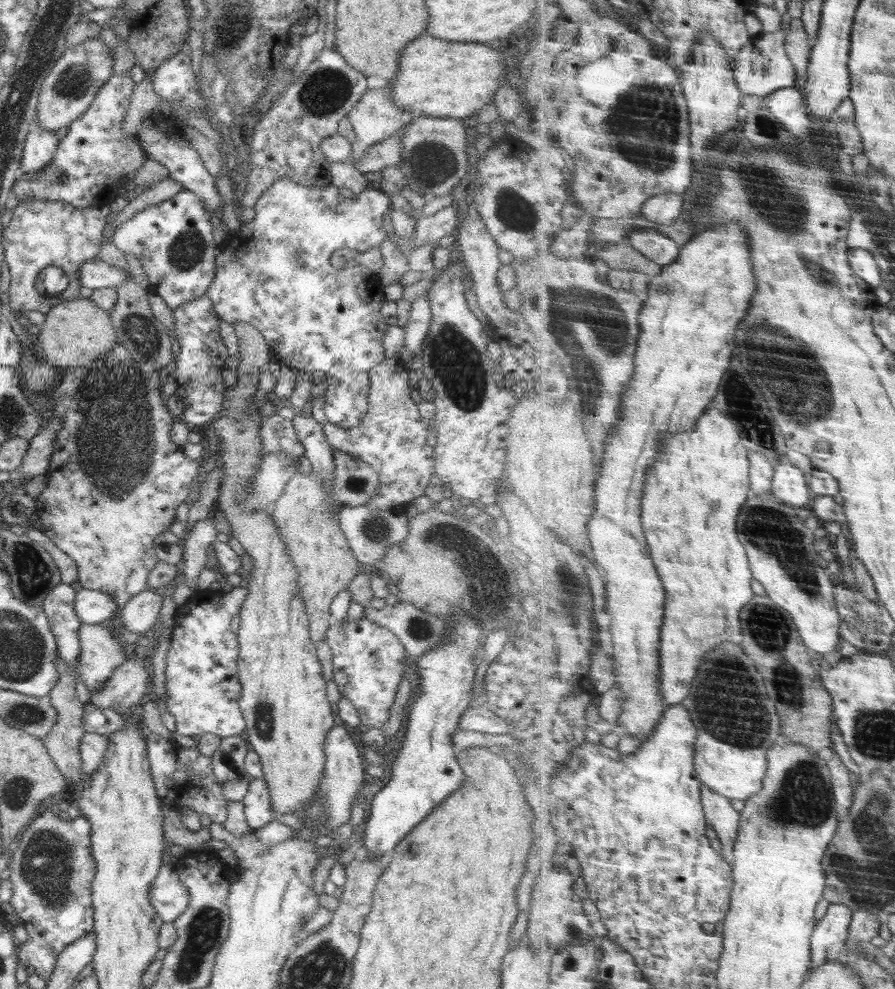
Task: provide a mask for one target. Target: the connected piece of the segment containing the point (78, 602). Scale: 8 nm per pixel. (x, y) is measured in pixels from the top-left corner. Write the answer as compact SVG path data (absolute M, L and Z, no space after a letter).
M83 589L76 594L74 613L83 624L103 624L118 614L116 601L106 593Z

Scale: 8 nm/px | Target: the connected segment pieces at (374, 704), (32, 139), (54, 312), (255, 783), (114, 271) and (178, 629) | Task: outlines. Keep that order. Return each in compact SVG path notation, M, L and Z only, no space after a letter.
M365 617L351 622L348 622L348 618L338 622L333 621L326 632L325 639L332 652L333 680L342 698L348 698L348 702L359 712L361 724L369 728L381 728L389 719L389 712L396 702L398 686L400 686L402 671L405 668L405 648L400 639L396 638L388 628L380 627Z
M35 125L35 128L26 136L21 170L23 172L42 170L55 156L58 144L56 132L52 133L47 128Z
M78 297L59 302L45 316L41 329L37 331L40 349L35 350L47 365L66 369L88 366L96 360L102 360L118 343L108 311L90 299Z
M254 779L250 781L246 796L241 800L244 805L248 826L253 830L266 826L274 820L271 813L271 800L266 781Z
M100 258L82 263L79 270L79 283L84 288L116 288L130 277L128 270L112 266Z
M237 587L230 592L198 592L182 606L178 606L170 648L166 654L166 702L167 711L175 718L176 732L186 738L197 738L210 733L220 738L242 735L246 719L239 706L242 686L237 673L239 657L238 630L240 609L248 596L246 587Z

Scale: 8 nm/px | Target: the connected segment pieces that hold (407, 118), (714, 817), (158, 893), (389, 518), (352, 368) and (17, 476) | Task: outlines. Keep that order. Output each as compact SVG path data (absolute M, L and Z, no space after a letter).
M391 86L374 88L374 90L368 89L360 98L360 101L350 110L347 117L350 119L350 124L353 126L356 135L354 141L352 141L353 153L350 156L352 164L361 161L370 146L395 136L403 126L408 125L413 120L410 113L402 111L394 105Z
M703 785L703 803L707 821L717 831L723 843L723 855L734 864L734 851L739 843L741 812L732 806L732 799L716 792L708 785Z
M172 863L159 868L149 888L149 901L163 922L174 922L189 903L189 892Z
M366 505L353 507L341 506L337 512L337 517L339 518L340 528L347 538L349 548L363 569L369 569L380 562L386 550L402 542L409 533L409 518L402 514L401 511L371 509Z
M280 179L273 182L263 192L259 193L256 206L256 217L248 223L244 223L241 229L230 234L230 238L224 239L219 244L220 247L215 256L215 277L210 283L208 290L206 290L206 296L211 298L213 307L215 308L216 314L219 318L224 319L230 324L235 322L243 322L251 324L254 328L260 331L260 334L265 338L268 343L271 353L276 357L282 364L290 366L293 370L299 371L316 371L324 372L327 377L327 389L326 394L322 396L324 400L324 412L326 418L336 426L347 428L355 427L360 424L360 421L364 418L364 413L367 411L368 406L368 391L370 390L370 379L369 374L372 368L376 367L382 362L386 362L386 353L384 347L382 347L382 341L384 334L388 328L387 322L381 315L380 309L382 305L387 301L385 299L384 287L376 273L372 272L363 265L355 267L338 269L332 267L330 263L330 256L335 250L340 248L350 248L354 252L362 253L368 252L375 246L380 246L387 238L388 233L383 228L383 214L386 213L391 207L391 202L387 195L379 188L370 189L366 188L361 193L354 196L354 198L345 198L339 193L339 188L330 183L323 187L307 187L298 184L290 179Z
M60 416L45 422L42 430L29 441L29 449L24 455L21 465L10 473L11 480L31 479L45 474L52 456L53 440L62 428L63 418Z

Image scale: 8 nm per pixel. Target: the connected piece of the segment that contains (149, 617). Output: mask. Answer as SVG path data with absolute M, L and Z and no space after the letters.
M152 588L132 596L132 599L120 610L122 626L142 636L158 622L162 603L163 597L153 592Z

